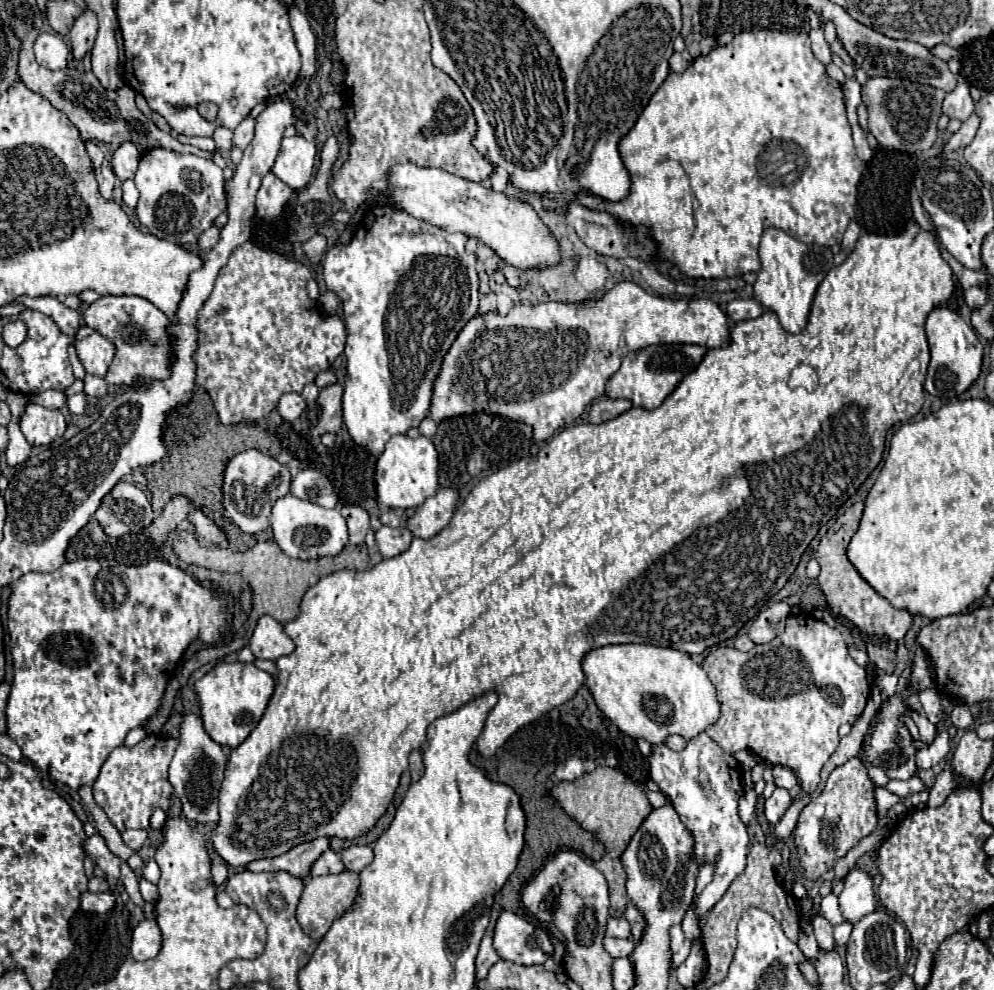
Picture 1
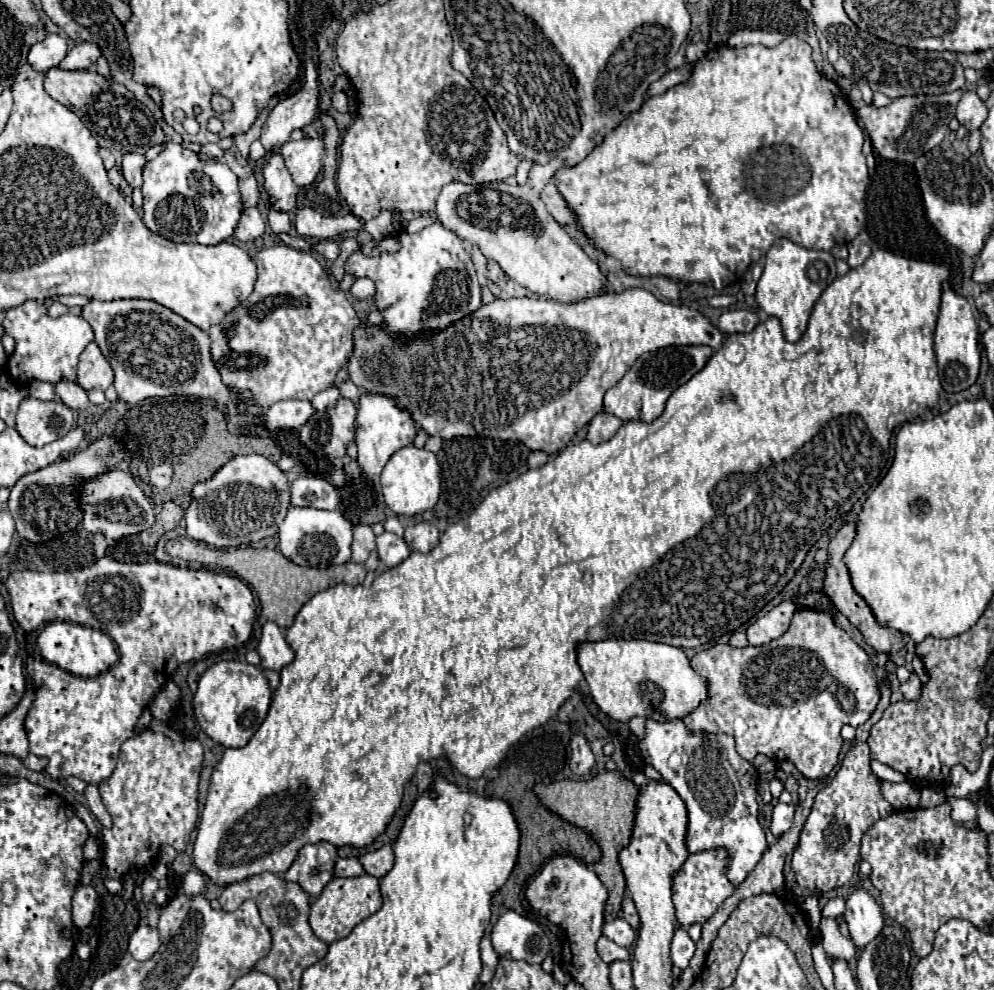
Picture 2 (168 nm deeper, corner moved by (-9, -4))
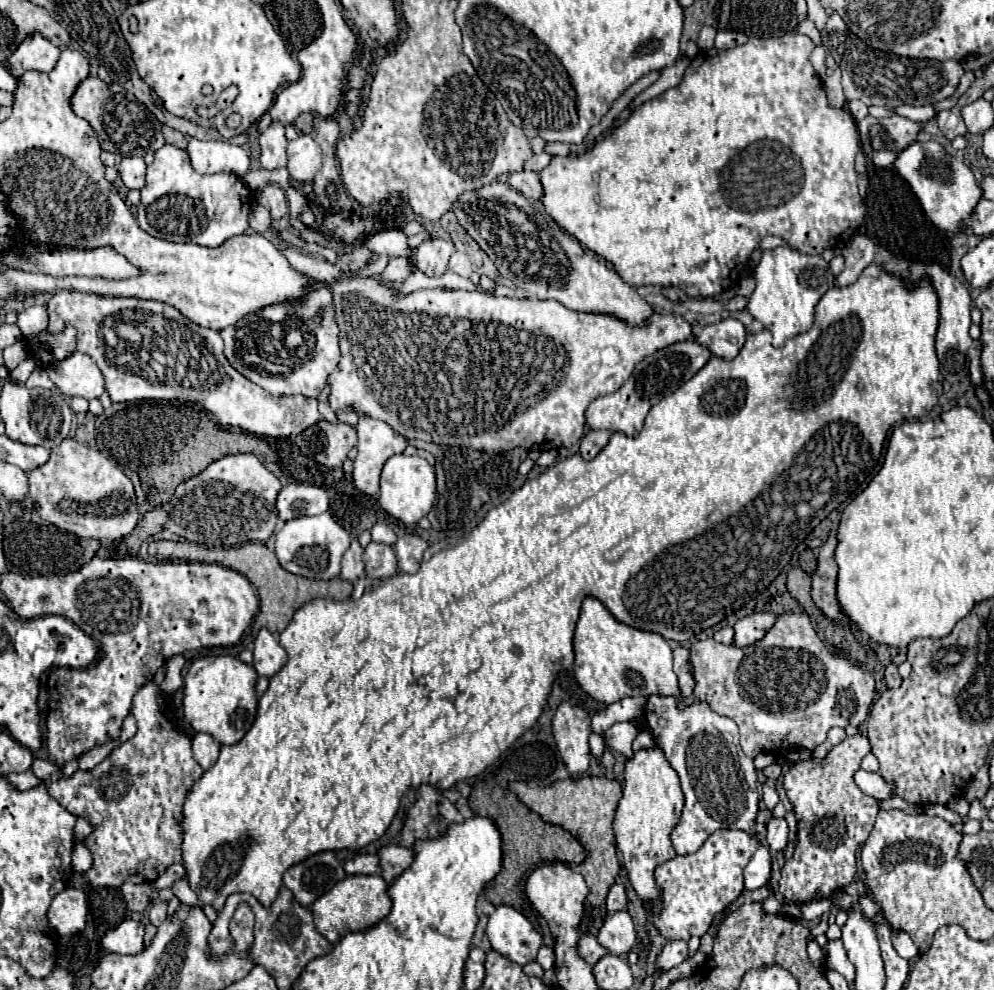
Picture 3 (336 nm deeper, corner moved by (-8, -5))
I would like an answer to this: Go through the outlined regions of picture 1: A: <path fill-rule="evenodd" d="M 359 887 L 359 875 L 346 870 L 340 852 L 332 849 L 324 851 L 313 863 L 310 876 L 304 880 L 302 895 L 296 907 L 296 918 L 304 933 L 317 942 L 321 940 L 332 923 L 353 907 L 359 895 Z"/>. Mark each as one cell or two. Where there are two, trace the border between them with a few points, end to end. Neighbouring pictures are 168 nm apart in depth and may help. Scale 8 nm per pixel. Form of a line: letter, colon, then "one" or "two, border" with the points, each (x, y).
A: two, border (346, 870), (338, 873), (310, 876)

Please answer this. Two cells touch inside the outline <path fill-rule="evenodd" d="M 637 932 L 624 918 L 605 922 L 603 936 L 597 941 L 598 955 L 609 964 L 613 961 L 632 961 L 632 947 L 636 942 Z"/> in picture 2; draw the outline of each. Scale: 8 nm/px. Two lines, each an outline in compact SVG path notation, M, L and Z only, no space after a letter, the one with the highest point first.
M619 918L612 922L605 922L602 934L603 937L611 939L617 945L632 949L637 939L637 932L624 918Z
M603 936L597 941L597 953L605 963L609 964L613 961L632 961L633 959L632 949L621 947Z

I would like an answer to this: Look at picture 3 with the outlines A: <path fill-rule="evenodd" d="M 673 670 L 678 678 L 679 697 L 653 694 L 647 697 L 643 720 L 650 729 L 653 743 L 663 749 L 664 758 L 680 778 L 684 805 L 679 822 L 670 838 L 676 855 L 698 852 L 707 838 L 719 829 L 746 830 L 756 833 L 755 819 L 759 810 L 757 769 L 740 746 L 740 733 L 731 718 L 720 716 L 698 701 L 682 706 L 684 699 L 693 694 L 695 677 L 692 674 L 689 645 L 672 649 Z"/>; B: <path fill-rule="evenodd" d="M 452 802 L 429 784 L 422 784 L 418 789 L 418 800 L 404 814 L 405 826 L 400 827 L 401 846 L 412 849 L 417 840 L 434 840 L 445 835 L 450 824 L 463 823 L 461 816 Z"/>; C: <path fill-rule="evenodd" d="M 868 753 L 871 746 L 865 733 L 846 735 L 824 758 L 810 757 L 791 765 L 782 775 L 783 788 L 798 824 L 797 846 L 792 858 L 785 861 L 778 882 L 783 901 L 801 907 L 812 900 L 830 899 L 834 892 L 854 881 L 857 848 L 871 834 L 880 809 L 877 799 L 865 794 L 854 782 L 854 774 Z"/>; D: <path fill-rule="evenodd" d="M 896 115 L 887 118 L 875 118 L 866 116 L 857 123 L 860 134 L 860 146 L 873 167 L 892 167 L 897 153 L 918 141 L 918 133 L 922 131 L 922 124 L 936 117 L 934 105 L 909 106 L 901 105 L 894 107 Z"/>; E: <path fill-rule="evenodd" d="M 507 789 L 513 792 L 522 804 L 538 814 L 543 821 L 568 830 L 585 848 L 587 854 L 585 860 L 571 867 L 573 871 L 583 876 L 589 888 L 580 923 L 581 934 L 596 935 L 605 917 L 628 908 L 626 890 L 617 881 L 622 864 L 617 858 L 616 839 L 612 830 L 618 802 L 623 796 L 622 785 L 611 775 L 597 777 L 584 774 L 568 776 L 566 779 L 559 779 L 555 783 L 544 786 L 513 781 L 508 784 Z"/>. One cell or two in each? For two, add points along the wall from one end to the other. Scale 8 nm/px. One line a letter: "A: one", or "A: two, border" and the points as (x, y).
A: one
B: one
C: one
D: two, border (896, 115), (903, 115), (913, 121), (922, 123)
E: two, border (616, 880), (609, 887), (604, 901), (605, 911), (608, 914)

